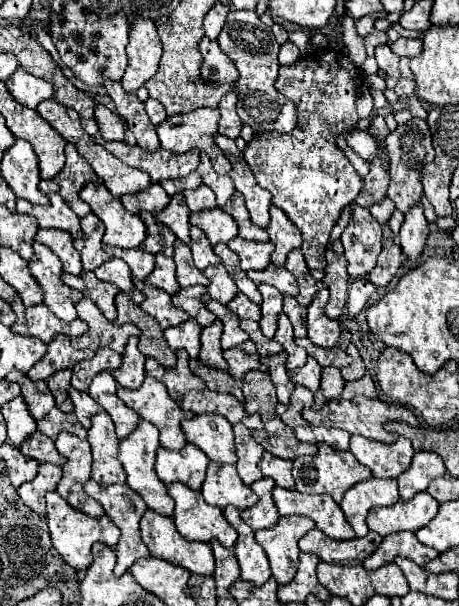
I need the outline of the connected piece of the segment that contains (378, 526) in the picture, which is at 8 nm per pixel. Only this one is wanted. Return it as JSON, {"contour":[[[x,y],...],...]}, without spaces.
{"contour":[[[425,491],[417,493],[413,499],[399,499],[389,507],[375,507],[367,515],[367,525],[379,535],[391,535],[397,531],[417,531],[427,525],[439,511],[439,503]]]}

